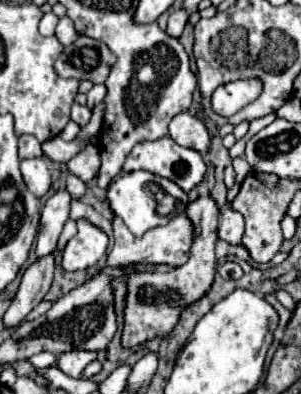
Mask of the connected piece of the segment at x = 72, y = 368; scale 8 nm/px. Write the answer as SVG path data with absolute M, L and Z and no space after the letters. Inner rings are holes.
M75 349L69 353L61 353L57 359L57 367L69 377L81 377L83 369L91 361L95 361L95 357L97 357L97 353L93 353L93 351L77 351Z

